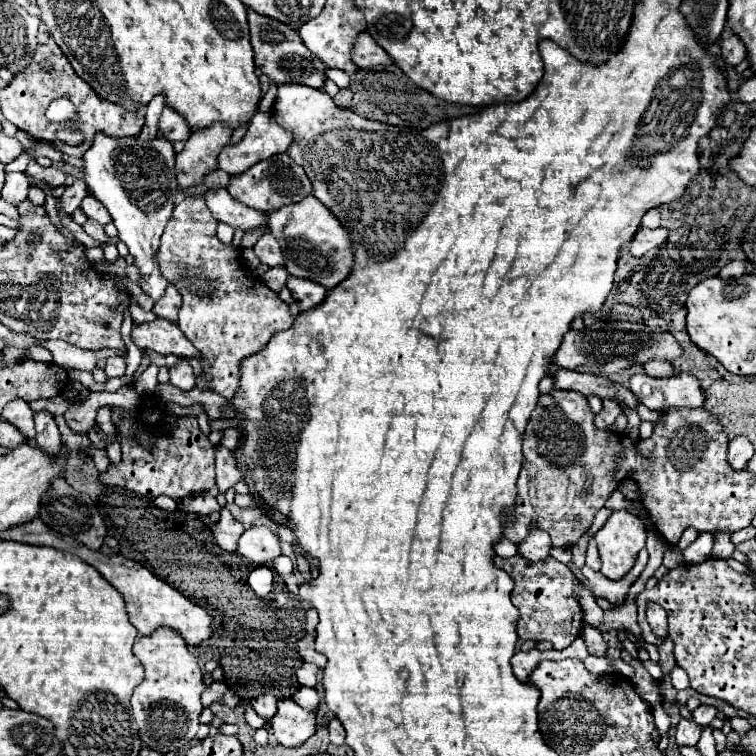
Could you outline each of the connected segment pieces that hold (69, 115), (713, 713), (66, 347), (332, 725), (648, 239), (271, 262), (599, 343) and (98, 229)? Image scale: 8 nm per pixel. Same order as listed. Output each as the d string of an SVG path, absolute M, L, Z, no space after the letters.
M59 97L51 103L51 113L45 113L45 115L53 123L75 121L75 105L67 97Z
M699 705L693 711L693 721L699 725L709 725L715 717L717 717L717 707L713 707L713 705Z
M41 341L43 347L47 347L53 355L53 363L61 365L63 369L81 369L93 373L97 367L99 359L107 359L113 355L126 356L127 351L116 349L101 349L101 351L89 351L89 349L79 349L63 341Z
M333 717L333 719L329 721L327 729L329 729L329 741L331 741L333 745L343 745L343 743L345 743L345 729L343 729L343 725L339 723L337 717Z
M641 227L635 233L635 237L633 237L631 245L629 245L629 251L631 251L633 257L641 257L649 249L661 245L665 239L667 239L667 229L665 227L657 227L657 229L645 229L645 227Z
M271 233L263 235L255 245L253 245L253 251L255 255L259 257L261 263L269 265L269 267L275 267L275 265L283 265L285 259L281 255L281 249L279 249L279 243L275 241L275 237Z
M613 321L605 325L587 325L583 331L569 331L563 337L563 343L559 351L555 353L553 363L579 371L579 373L593 373L593 375L605 375L613 377L619 371L633 367L633 365L643 365L651 359L663 359L663 361L675 361L677 357L683 357L683 349L679 347L677 339L669 331L661 329L651 329L645 323L635 323L635 321Z
M87 219L87 223L83 225L83 229L85 229L85 231L87 231L91 237L95 237L97 241L107 243L107 235L105 235L104 226L100 223Z

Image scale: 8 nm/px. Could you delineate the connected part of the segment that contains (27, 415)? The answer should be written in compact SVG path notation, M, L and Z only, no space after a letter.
M11 401L5 405L3 419L7 419L9 423L13 423L27 439L35 437L35 427L33 427L33 411L29 407L27 401Z

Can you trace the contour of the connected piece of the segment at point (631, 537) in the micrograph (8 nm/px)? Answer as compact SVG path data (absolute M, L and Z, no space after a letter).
M615 511L595 535L603 563L601 573L609 579L621 579L633 567L645 539L647 529L637 515Z

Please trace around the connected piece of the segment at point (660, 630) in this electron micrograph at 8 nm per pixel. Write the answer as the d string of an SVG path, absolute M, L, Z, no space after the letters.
M650 602L646 607L646 616L655 635L659 637L667 635L667 615L665 615L663 607Z

